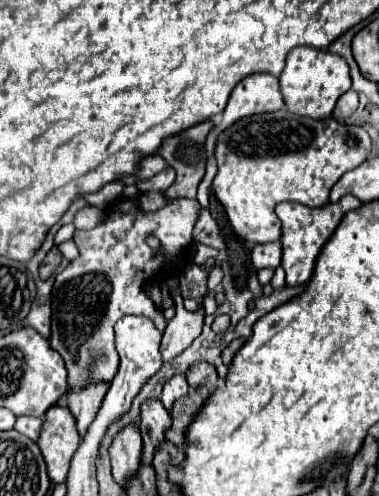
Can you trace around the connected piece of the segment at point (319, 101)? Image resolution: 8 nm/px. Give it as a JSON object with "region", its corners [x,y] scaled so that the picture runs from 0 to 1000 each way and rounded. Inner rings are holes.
{"region":[[[778,95],[757,111],[757,131],[736,155],[741,192],[752,200],[752,216],[768,228],[810,232],[826,240],[873,236],[889,200],[926,179],[921,131],[905,115],[889,115],[868,103],[842,103],[826,95]]]}

